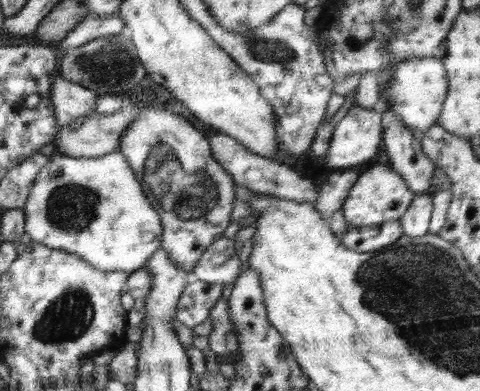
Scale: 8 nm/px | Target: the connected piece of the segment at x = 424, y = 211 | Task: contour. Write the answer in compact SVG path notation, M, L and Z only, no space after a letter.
M432 193L415 195L406 212L399 218L403 237L420 238L428 233L432 216Z

